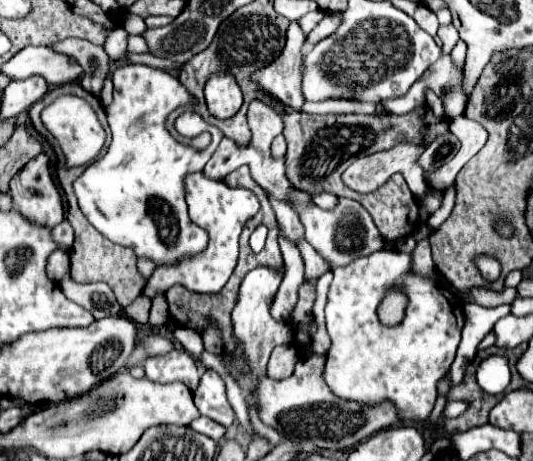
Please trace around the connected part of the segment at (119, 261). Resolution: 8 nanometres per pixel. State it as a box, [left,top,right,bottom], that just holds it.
[56,154,144,306]

